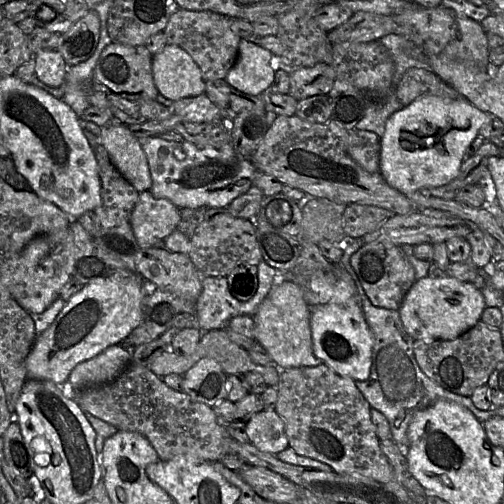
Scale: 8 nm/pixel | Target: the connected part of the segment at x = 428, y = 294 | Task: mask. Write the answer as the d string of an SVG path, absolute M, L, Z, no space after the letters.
M428 277L417 280L399 308L399 314L407 334L414 340L432 342L453 340L474 327L486 308L482 291L471 282L453 277Z

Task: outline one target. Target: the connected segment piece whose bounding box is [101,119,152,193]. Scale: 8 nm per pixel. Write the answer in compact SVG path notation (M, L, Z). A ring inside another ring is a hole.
M117 119L101 127L101 144L123 177L140 193L150 190L151 172L142 141Z

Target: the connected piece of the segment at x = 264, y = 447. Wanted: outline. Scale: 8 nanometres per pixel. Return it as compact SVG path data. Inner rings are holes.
M262 410L246 422L249 442L262 452L273 455L289 447L284 423L275 410Z

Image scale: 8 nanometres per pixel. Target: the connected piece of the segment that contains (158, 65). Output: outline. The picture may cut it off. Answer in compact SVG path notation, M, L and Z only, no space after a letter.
M167 44L152 57L152 73L160 95L176 101L205 93L205 81L192 57L182 48Z

